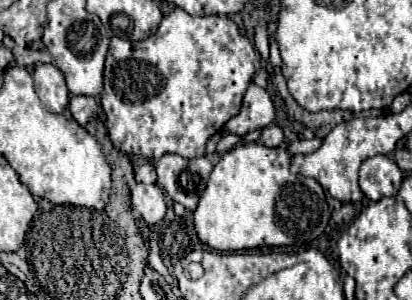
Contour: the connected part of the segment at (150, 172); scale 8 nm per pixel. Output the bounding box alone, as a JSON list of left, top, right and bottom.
[136,165,156,183]

